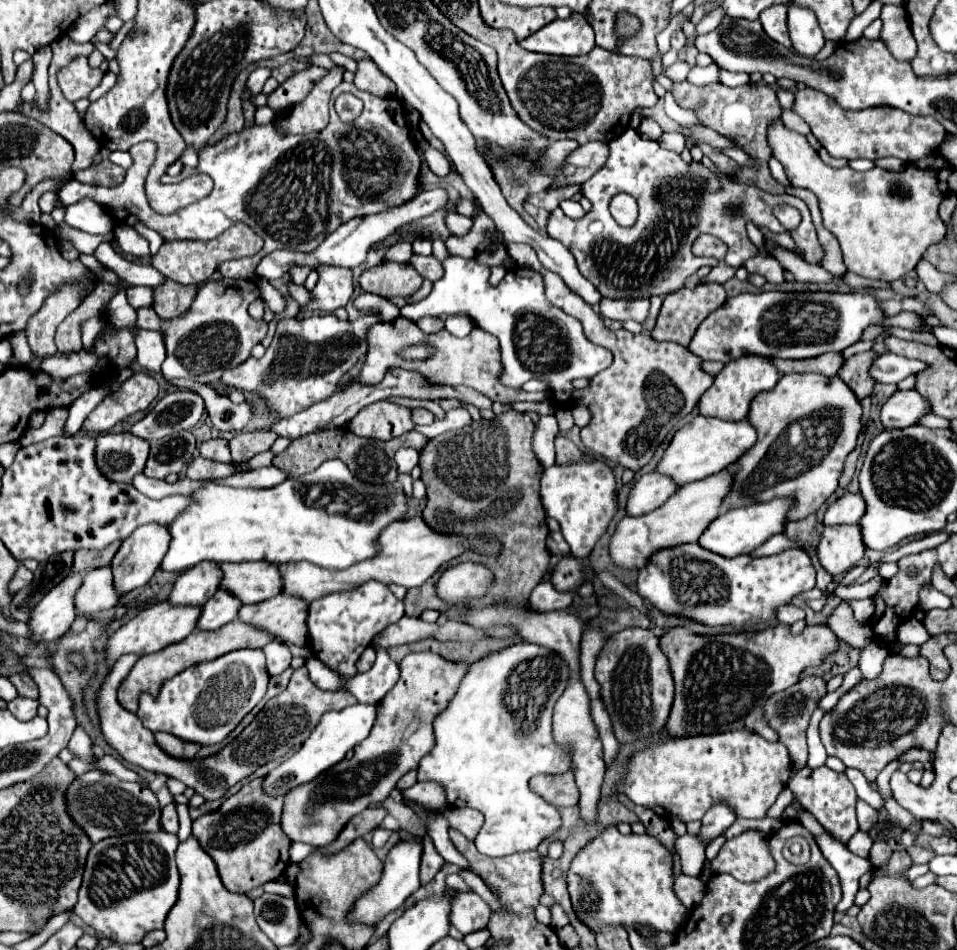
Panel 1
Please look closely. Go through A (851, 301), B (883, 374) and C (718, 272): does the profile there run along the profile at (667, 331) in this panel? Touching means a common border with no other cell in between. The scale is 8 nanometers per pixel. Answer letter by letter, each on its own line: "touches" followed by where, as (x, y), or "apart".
A: touches (704, 319)
B: apart
C: touches (711, 283)

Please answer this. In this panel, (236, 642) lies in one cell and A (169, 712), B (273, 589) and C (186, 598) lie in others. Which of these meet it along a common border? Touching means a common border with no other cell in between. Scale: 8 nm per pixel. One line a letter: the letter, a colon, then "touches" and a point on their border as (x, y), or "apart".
A: touches (188, 667)
B: apart
C: apart

